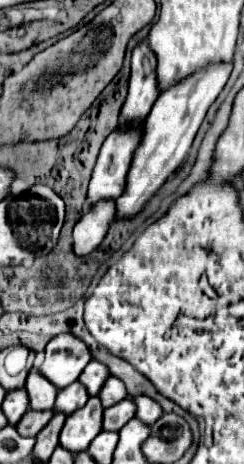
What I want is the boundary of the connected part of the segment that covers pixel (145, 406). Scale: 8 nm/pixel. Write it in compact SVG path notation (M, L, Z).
M135 396L135 408L137 408L135 418L143 420L143 424L153 424L163 414L161 406L149 396Z

